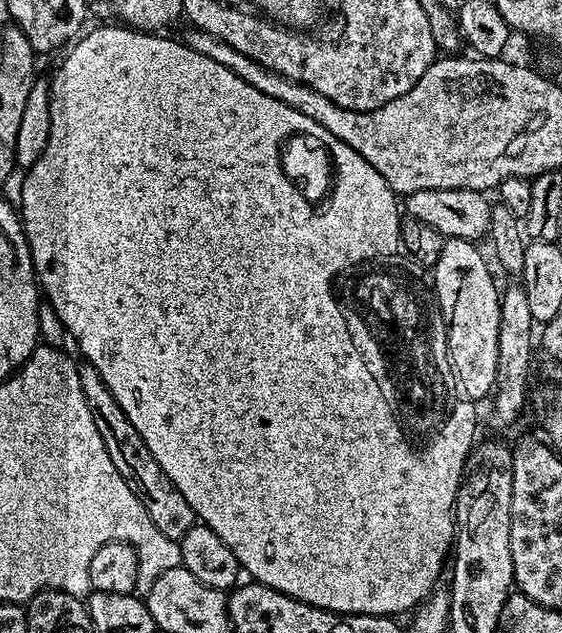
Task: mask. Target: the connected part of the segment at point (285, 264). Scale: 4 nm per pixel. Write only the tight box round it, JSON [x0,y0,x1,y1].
[17,23,476,617]

